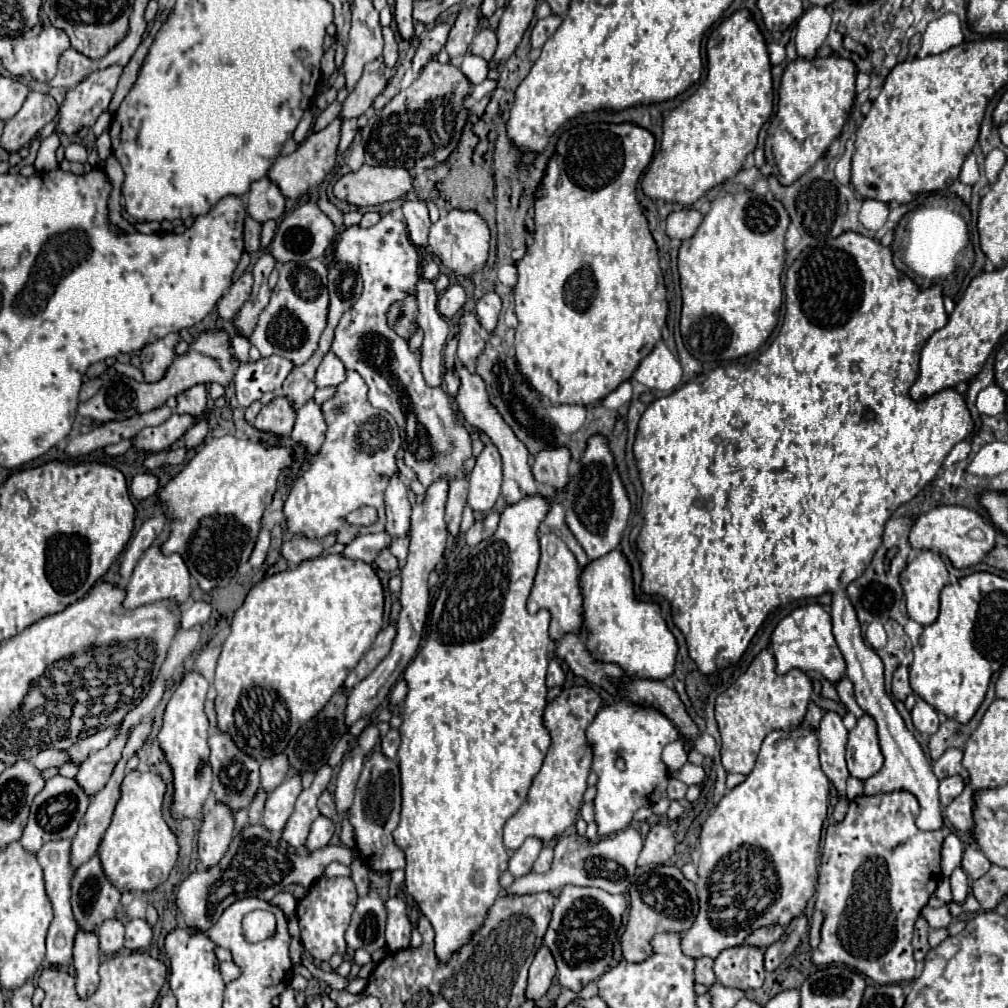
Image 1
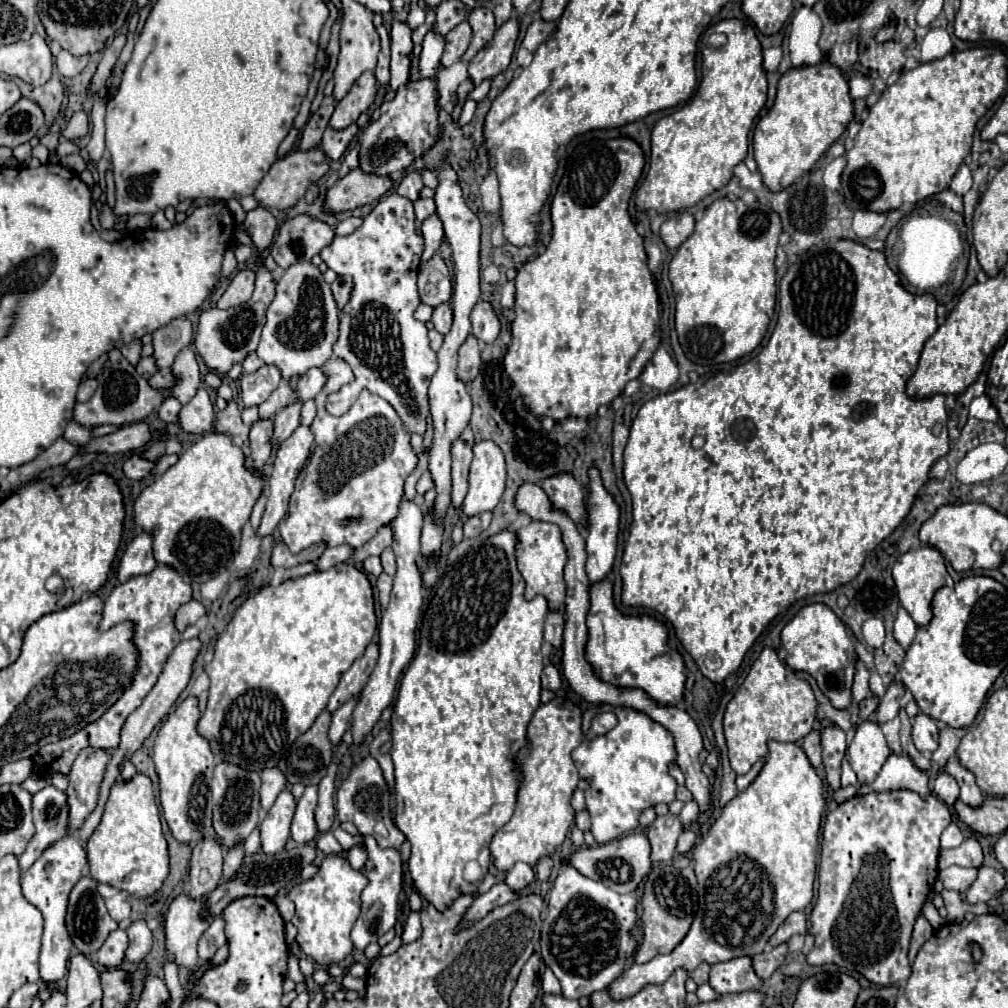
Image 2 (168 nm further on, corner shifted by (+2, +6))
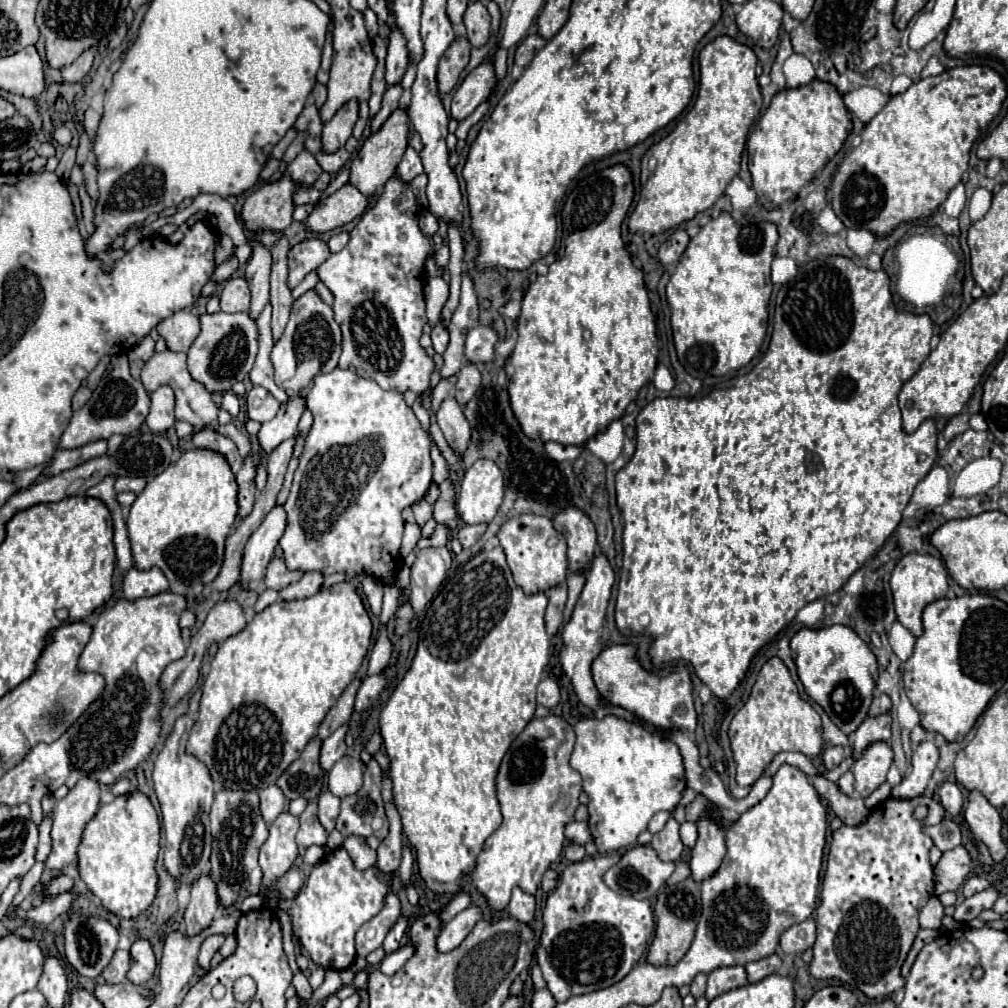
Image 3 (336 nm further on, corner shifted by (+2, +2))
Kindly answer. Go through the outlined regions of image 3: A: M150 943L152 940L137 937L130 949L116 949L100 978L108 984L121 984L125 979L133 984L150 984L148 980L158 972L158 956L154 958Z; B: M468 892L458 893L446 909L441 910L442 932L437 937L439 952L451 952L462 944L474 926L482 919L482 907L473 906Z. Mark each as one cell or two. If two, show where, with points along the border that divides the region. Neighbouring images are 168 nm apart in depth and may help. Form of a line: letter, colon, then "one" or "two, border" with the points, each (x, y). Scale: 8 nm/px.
A: two, border (129, 949), (130, 959), (129, 968), (126, 972), (127, 978)
B: two, border (471, 905), (459, 911), (444, 924)

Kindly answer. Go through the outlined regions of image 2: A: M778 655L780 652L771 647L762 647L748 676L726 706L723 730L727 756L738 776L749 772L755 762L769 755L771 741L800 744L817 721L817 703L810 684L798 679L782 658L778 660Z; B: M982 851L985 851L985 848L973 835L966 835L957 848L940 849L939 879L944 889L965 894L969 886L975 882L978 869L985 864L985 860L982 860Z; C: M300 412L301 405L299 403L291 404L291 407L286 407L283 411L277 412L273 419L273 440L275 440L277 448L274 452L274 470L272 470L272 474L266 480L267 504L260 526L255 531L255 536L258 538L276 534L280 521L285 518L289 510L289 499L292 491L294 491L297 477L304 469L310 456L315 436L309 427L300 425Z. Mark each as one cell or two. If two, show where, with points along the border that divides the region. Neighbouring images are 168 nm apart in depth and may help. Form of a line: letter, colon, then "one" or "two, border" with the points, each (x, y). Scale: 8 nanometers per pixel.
A: one
B: two, border (977, 869), (975, 867), (953, 864), (939, 870)
C: two, border (300, 425), (288, 437), (277, 447)

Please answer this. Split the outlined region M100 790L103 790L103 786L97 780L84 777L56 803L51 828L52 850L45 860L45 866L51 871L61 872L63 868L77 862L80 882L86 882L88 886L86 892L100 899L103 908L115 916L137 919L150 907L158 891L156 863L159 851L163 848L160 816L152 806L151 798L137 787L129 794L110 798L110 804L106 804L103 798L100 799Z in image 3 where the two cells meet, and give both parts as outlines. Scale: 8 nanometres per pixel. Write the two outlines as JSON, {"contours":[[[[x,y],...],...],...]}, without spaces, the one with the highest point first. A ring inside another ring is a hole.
{"contours":[[[[84,777],[78,780],[74,787],[69,789],[69,792],[62,797],[62,800],[56,803],[51,828],[52,850],[45,860],[47,869],[61,872],[63,868],[77,861],[78,848],[80,847],[83,832],[92,817],[96,816],[103,801],[103,798],[100,799],[100,790],[103,790],[103,786],[97,783],[97,780]]],[[[137,787],[129,794],[112,797],[110,800],[110,804],[102,801],[96,816],[92,817],[83,832],[76,861],[79,865],[79,878],[80,882],[86,882],[86,892],[100,899],[107,911],[124,919],[137,919],[150,907],[158,891],[156,863],[159,851],[163,848],[160,816],[152,806],[151,798]]]]}

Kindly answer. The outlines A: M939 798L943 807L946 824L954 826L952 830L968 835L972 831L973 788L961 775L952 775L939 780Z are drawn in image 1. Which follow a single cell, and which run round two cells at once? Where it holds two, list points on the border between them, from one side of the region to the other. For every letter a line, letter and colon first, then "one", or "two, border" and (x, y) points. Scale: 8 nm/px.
A: two, border (967, 784), (958, 795), (943, 807)

